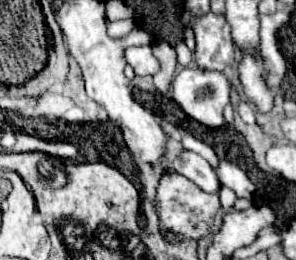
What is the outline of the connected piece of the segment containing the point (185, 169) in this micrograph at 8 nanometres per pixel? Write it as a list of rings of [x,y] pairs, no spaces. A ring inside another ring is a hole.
[[[182,152],[180,156],[176,156],[176,160],[172,162],[172,168],[178,172],[178,174],[182,174],[182,176],[186,176],[188,180],[192,180],[200,190],[204,190],[204,192],[212,192],[212,194],[218,194],[220,190],[220,180],[218,180],[218,176],[216,176],[216,172],[212,170],[212,166],[204,160],[204,158],[200,158],[198,154],[194,154],[194,152]]]

